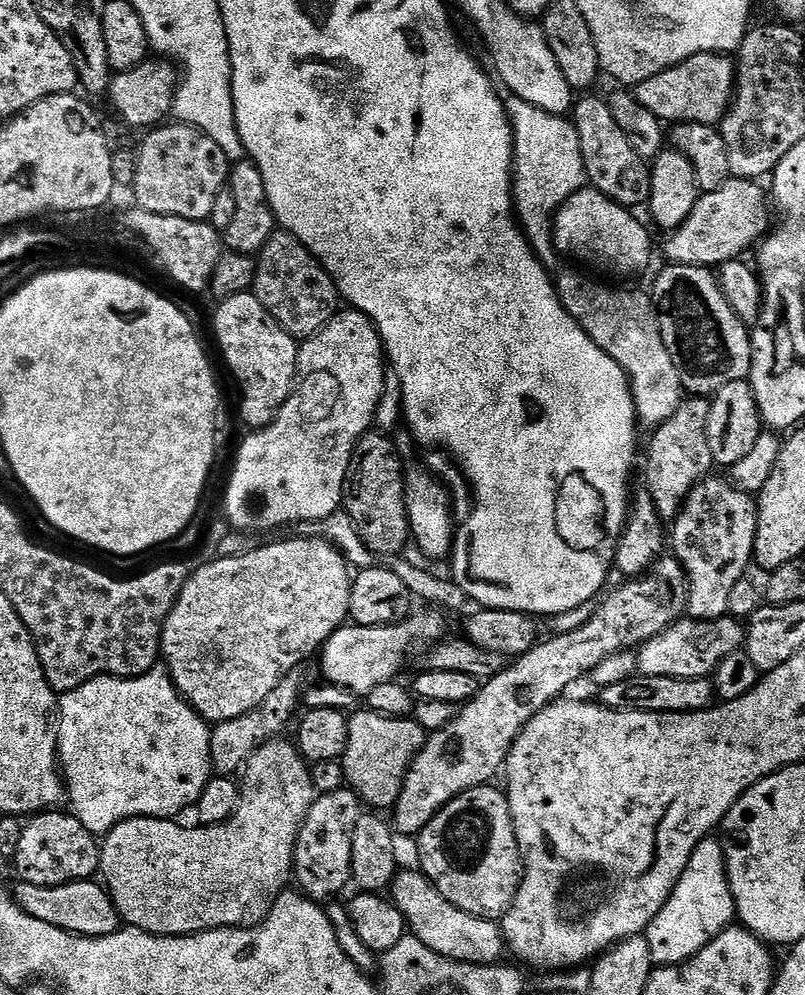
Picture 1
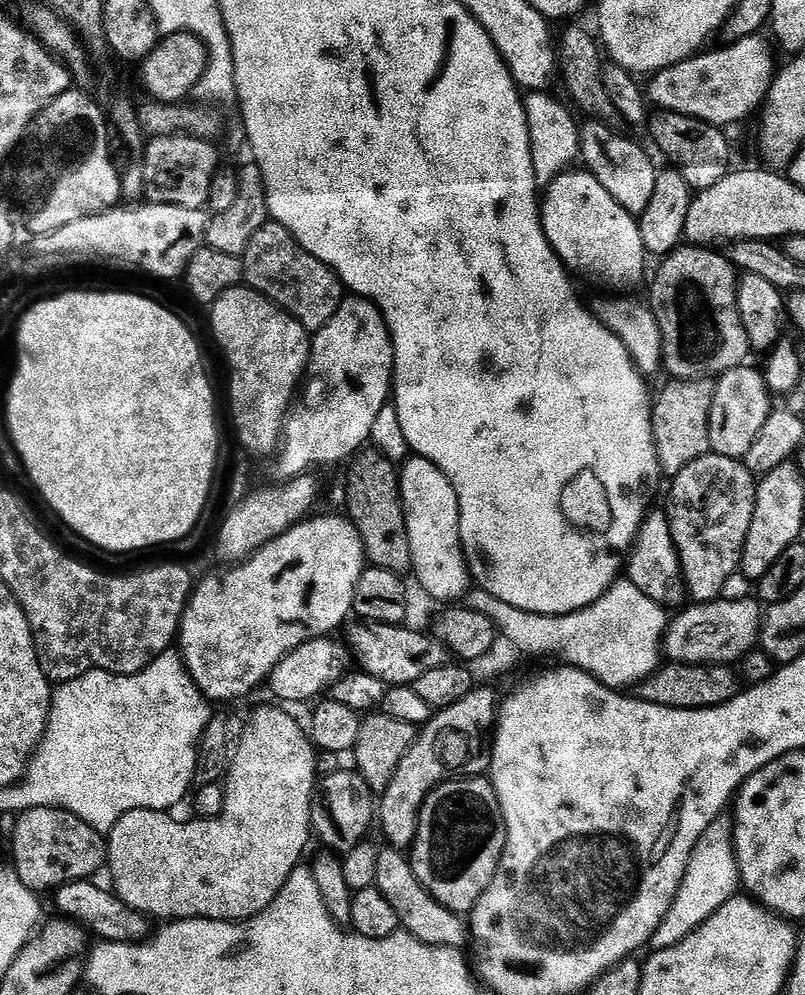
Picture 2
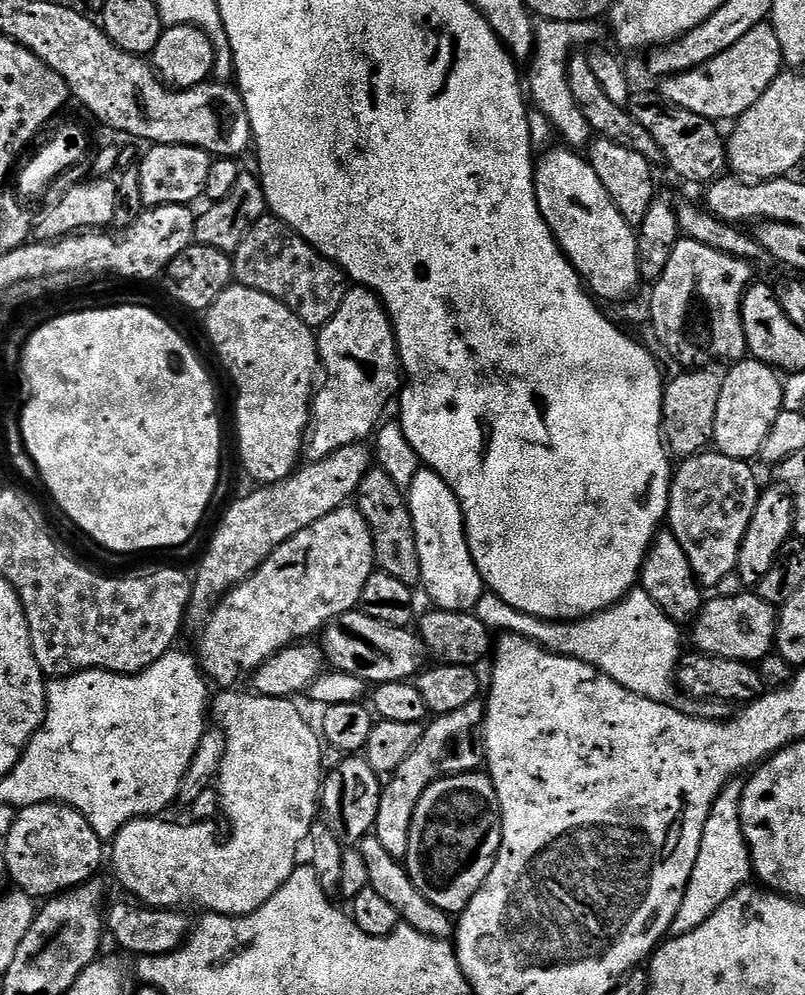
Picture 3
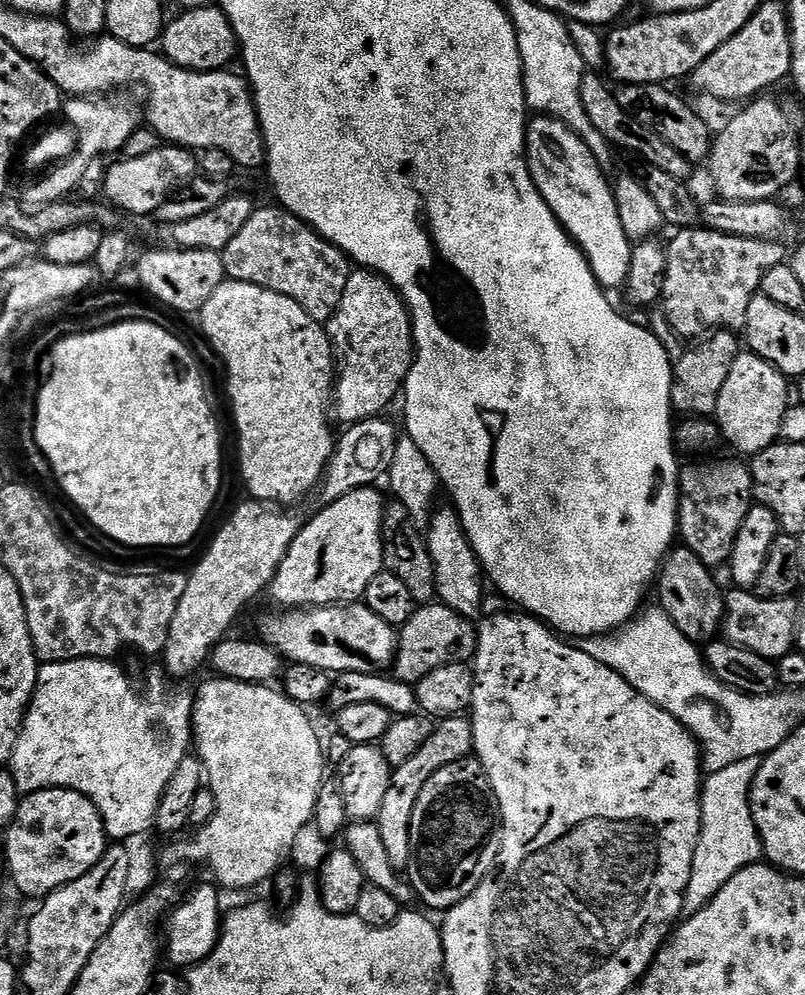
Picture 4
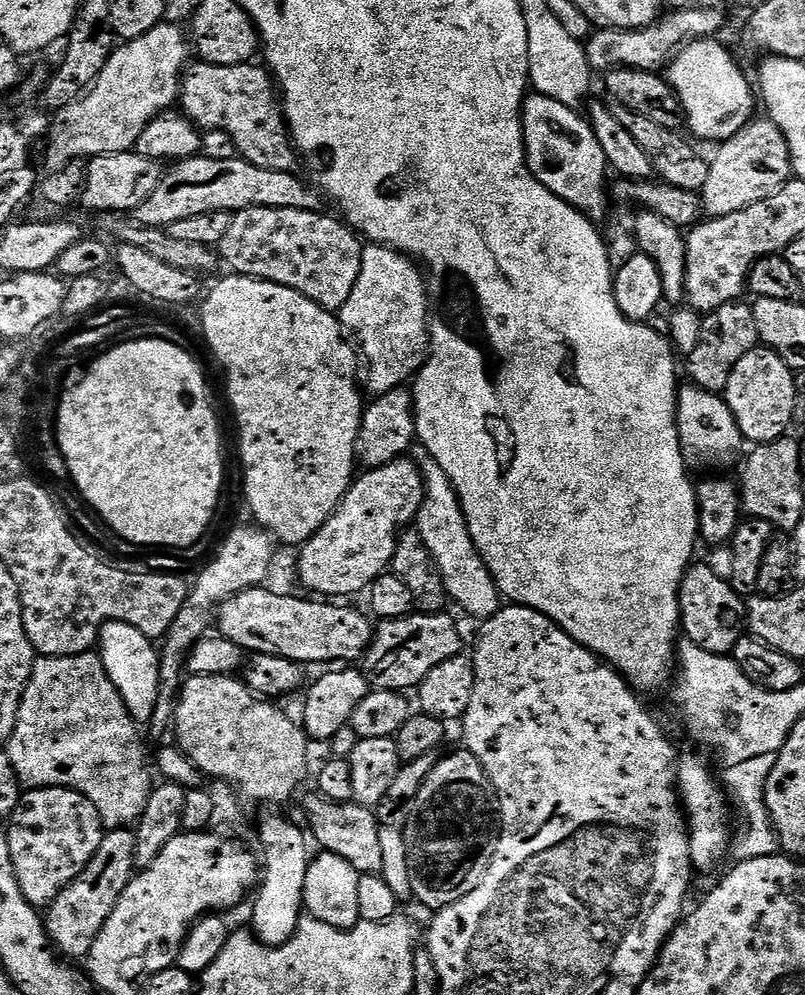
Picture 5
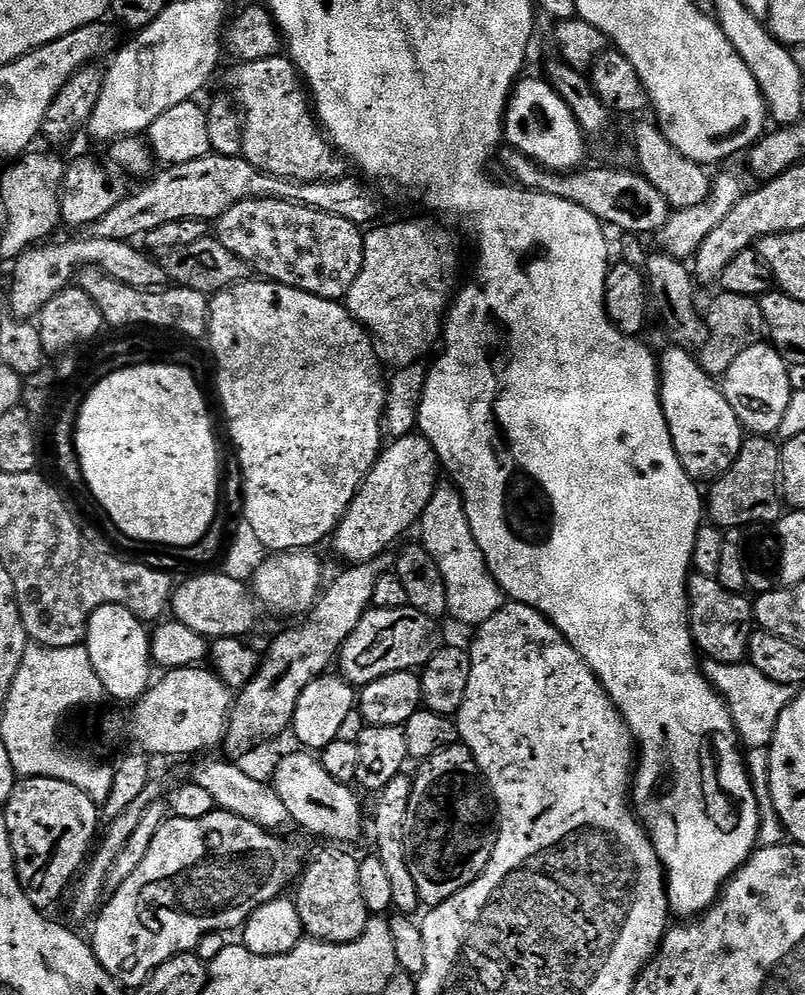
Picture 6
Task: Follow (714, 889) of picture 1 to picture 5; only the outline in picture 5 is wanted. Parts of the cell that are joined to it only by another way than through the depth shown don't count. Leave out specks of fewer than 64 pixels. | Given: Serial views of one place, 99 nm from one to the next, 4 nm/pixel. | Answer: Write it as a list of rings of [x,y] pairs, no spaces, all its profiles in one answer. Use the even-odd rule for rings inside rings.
[[[757,754],[754,758],[747,759],[746,762],[738,762],[738,766],[730,766],[729,768],[724,768],[722,772],[722,787],[730,801],[731,807],[736,808],[740,811],[740,828],[738,824],[738,831],[735,833],[734,839],[730,845],[730,856],[733,856],[733,861],[739,862],[741,860],[753,860],[754,858],[766,858],[767,856],[777,855],[778,849],[780,848],[780,839],[776,836],[776,827],[772,825],[772,819],[768,813],[768,807],[766,806],[766,782],[770,778],[770,770],[774,770],[774,762],[776,761],[776,754]]]

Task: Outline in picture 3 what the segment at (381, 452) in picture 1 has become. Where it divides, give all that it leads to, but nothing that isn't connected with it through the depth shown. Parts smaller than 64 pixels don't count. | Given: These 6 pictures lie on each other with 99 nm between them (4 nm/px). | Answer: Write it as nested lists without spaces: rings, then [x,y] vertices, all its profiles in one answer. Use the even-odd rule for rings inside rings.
[[[376,466],[366,474],[366,478],[362,478],[362,486],[356,491],[354,504],[370,526],[376,568],[398,578],[398,582],[406,582],[410,586],[419,585],[422,571],[415,542],[414,522],[411,521],[405,489],[398,487],[394,478],[390,478],[390,474]]]

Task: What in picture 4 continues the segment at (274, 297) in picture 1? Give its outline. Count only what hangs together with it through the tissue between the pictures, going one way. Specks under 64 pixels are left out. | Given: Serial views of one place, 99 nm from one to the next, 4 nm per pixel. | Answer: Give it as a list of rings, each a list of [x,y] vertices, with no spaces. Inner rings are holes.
[[[279,206],[257,207],[252,211],[246,226],[234,234],[222,255],[227,279],[274,290],[298,302],[310,318],[321,322],[327,322],[338,310],[342,294],[346,294],[346,282],[354,271],[341,248],[322,238],[294,213]]]

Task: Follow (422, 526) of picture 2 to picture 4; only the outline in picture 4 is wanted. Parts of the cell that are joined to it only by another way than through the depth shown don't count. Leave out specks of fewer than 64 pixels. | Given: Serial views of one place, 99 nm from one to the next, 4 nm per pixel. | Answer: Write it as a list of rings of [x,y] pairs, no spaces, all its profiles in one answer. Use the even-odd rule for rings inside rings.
[[[441,507],[432,514],[426,530],[428,553],[434,562],[437,597],[441,603],[455,610],[460,616],[474,620],[482,612],[482,569],[464,528],[460,525],[459,513],[453,507],[447,507]]]

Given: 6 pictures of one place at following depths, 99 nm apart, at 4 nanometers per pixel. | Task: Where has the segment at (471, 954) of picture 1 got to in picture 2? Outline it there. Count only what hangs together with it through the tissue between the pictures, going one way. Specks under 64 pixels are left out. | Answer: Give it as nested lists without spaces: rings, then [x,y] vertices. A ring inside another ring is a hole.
[[[391,846],[385,847],[378,858],[378,874],[375,887],[394,906],[394,914],[398,914],[400,927],[409,932],[414,938],[418,938],[424,944],[434,948],[458,948],[463,949],[470,940],[470,928],[463,915],[451,912],[446,906],[442,906],[428,891],[418,882],[414,874],[409,857],[403,851]]]

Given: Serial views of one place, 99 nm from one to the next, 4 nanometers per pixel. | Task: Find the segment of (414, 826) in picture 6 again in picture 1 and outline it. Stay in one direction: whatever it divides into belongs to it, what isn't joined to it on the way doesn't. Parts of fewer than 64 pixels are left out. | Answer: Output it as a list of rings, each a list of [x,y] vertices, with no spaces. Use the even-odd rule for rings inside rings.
[[[481,786],[468,788],[462,794],[458,794],[430,822],[420,831],[418,837],[420,843],[419,871],[432,883],[458,910],[466,910],[466,914],[481,916],[487,920],[496,920],[503,917],[504,913],[512,905],[516,897],[516,888],[520,884],[522,875],[522,857],[518,838],[514,830],[514,822],[510,814],[510,802],[503,791],[496,786]]]

